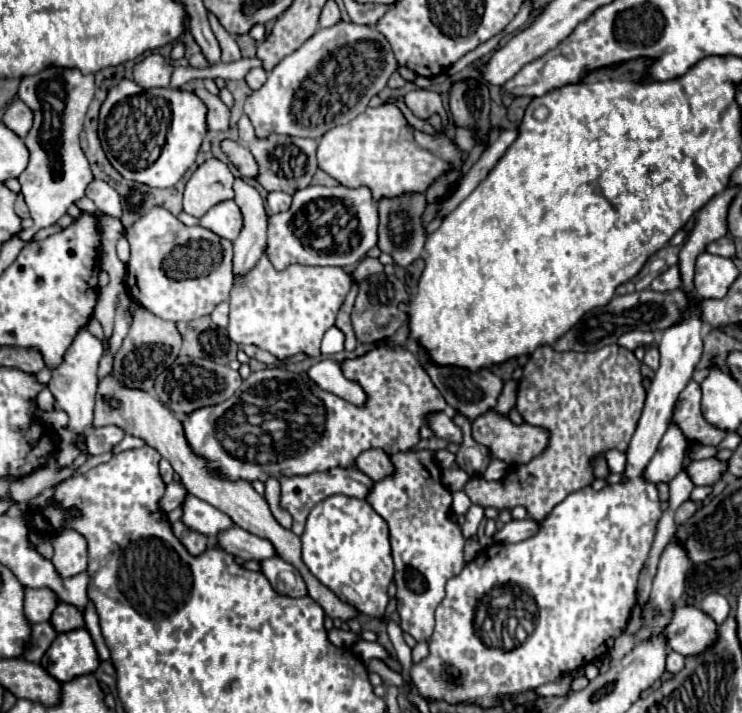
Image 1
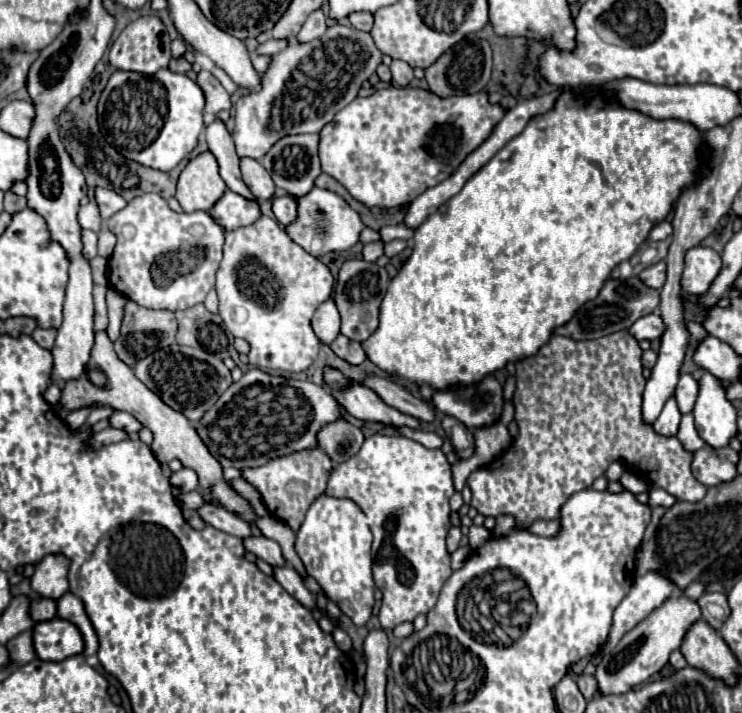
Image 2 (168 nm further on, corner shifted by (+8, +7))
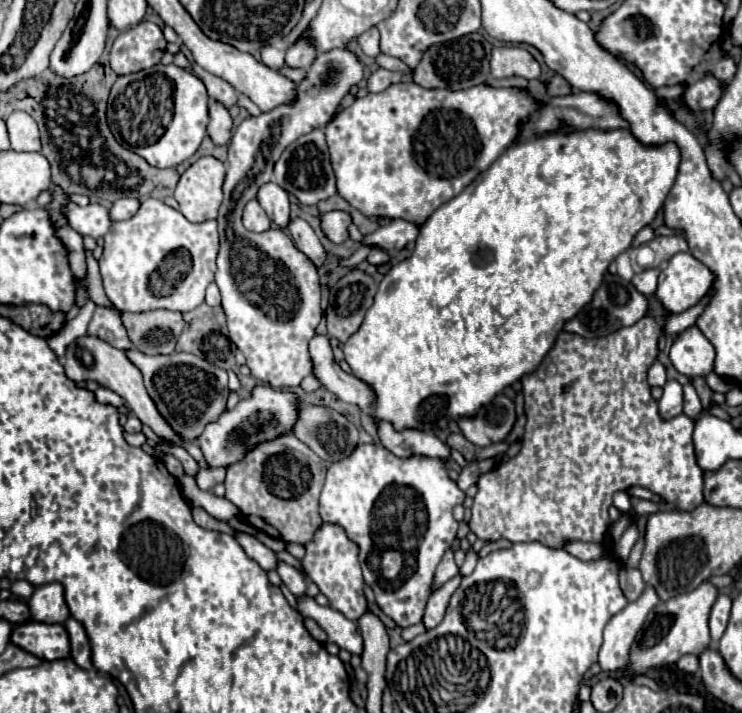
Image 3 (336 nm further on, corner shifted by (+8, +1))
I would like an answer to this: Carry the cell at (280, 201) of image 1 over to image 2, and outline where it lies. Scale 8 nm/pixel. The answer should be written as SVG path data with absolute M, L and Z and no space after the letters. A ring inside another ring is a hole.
M275 196L271 202L273 202L273 214L283 226L293 222L293 216L297 214L297 210L295 210L297 202L293 196Z

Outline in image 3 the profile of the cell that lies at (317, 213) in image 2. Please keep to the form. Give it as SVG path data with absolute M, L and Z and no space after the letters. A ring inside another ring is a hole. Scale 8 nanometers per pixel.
M325 212L321 214L323 232L333 242L343 242L347 238L347 226L351 224L351 216L347 212Z

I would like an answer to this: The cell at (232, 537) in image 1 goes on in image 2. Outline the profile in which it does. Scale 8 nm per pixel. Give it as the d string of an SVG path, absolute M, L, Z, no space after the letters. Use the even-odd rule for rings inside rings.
M247 536L243 538L243 546L247 552L253 552L257 558L265 560L271 566L285 566L281 548L275 540L269 540L265 536Z

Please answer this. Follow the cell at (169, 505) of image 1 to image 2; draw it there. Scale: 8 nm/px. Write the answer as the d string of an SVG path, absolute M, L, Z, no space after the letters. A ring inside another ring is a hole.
M181 468L179 472L173 472L169 478L173 488L179 488L181 492L191 492L197 490L197 474L189 468Z

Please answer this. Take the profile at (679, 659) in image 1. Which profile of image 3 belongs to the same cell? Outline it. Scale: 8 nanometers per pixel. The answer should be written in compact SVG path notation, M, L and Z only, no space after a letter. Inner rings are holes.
M687 654L687 656L679 658L677 666L679 666L679 670L693 674L693 672L697 672L697 670L699 670L699 658L697 658L697 656L693 656L693 654Z

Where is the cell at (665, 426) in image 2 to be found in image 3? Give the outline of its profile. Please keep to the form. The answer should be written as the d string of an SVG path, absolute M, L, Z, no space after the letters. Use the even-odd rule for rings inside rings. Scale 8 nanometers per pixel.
M669 380L663 386L663 398L659 400L659 414L663 418L675 418L683 412L683 386L677 380Z

